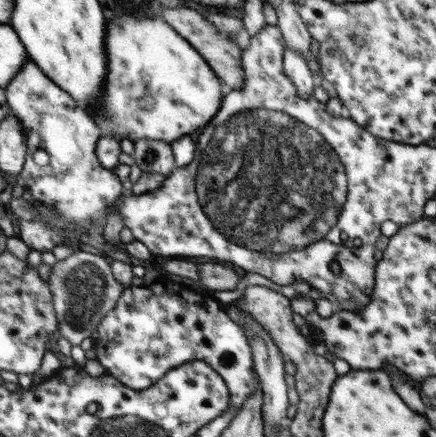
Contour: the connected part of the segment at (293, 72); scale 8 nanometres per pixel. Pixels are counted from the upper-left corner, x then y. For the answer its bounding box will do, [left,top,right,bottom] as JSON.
[282,47,315,98]

